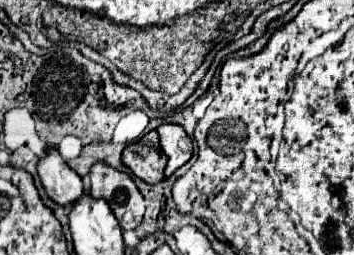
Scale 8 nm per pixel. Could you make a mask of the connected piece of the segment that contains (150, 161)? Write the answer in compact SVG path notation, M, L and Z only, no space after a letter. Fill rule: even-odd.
M152 130L144 134L138 142L132 142L122 152L122 162L132 170L134 176L146 184L158 184L164 178L166 156L158 144L158 132Z

